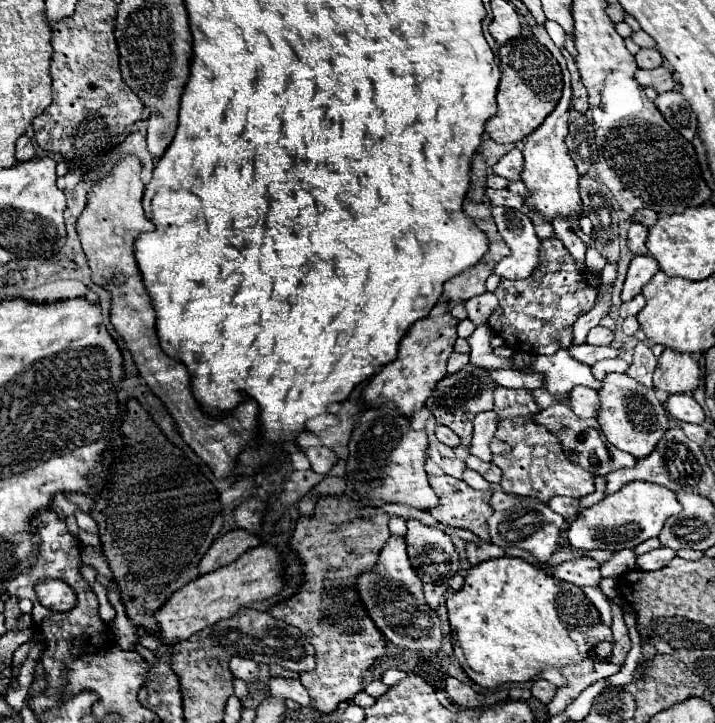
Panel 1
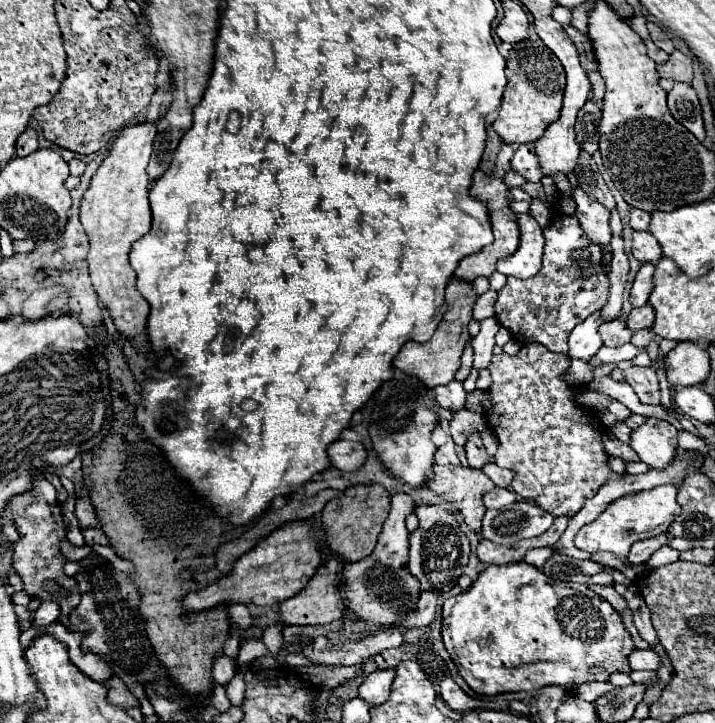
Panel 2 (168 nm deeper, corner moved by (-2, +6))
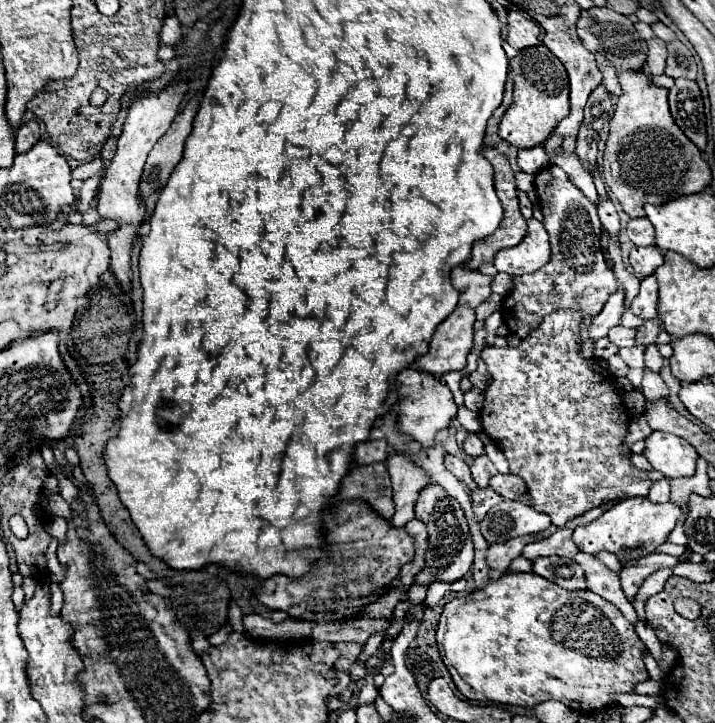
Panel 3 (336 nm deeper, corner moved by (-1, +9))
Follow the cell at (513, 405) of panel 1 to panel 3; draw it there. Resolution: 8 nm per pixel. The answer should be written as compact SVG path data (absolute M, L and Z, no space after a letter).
M555 311L551 315L547 315L547 319L543 319L543 323L539 325L539 331L535 331L535 335L529 335L527 339L521 341L519 347L503 347L503 349L497 349L497 347L485 347L481 351L481 359L487 363L487 369L491 373L491 383L489 387L485 389L485 403L483 403L483 409L481 409L481 425L485 429L485 433L493 439L493 443L503 451L503 455L507 457L509 461L509 467L511 467L511 473L523 477L523 481L527 483L527 493L529 493L529 499L533 503L533 509L541 511L541 513L547 513L553 521L553 525L557 527L563 527L567 521L571 521L573 517L581 515L583 511L595 507L595 503L603 503L603 499L623 499L623 497L647 497L649 493L649 487L651 487L651 479L647 477L645 471L639 471L631 465L629 461L629 453L631 451L625 451L621 449L621 443L623 443L623 437L627 435L627 427L629 427L629 411L625 409L623 405L623 399L615 393L615 381L611 377L603 377L599 375L597 371L591 369L591 359L583 359L577 355L577 345L579 345L579 313L577 311Z

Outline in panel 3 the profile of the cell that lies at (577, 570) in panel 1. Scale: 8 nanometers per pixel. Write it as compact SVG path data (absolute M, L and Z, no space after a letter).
M551 555L551 557L539 557L533 563L533 571L553 583L557 583L559 587L565 587L569 591L575 589L587 589L585 585L585 575L583 569L579 567L579 563L575 563L573 559L563 559L559 555Z

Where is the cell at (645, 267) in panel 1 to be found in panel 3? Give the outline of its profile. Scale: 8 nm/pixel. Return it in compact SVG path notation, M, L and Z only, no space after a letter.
M647 275L641 279L639 295L631 303L631 311L641 319L651 319L657 315L657 279Z

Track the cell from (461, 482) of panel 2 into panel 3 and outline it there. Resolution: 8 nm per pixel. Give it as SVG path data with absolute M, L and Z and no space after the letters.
M445 455L445 467L463 483L463 485L467 485L471 491L475 491L477 489L477 483L473 481L473 477L471 477L471 471L469 471L469 465L463 461L463 459L459 459L459 457L453 457L453 455Z

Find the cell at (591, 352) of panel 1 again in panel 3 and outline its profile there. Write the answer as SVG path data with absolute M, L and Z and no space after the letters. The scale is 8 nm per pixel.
M633 345L629 349L619 349L619 357L629 365L629 367L645 367L643 361L643 345Z

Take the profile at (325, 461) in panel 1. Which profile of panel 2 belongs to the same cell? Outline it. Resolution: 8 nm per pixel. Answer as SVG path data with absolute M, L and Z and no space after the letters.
M336 440L328 448L328 456L330 456L330 462L334 468L338 468L342 472L354 472L366 462L368 452L366 452L364 444L360 444L360 442Z

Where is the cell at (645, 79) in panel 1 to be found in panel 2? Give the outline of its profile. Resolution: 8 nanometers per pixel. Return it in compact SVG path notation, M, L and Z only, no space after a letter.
M674 50L670 54L670 60L658 66L658 74L660 78L672 78L676 82L692 82L692 58L682 54L680 50Z

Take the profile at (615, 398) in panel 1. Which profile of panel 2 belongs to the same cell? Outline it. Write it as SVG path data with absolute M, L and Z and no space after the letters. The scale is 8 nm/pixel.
M648 418L646 424L632 432L630 446L650 468L664 470L664 466L676 458L678 430L666 420Z

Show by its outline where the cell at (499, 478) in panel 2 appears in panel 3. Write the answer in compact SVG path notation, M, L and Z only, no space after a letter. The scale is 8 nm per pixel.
M501 473L493 475L491 481L489 481L489 485L491 485L495 491L499 491L505 499L517 499L519 495L525 493L525 483L523 483L523 479L517 477L517 475L511 475L511 473L509 473L509 475L501 475Z

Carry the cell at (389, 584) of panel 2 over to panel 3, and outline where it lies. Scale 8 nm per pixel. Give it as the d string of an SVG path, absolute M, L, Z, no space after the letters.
M391 455L387 459L387 469L393 483L393 503L395 503L395 515L391 519L391 525L405 527L405 523L415 517L413 507L417 503L419 491L429 485L429 479L413 461L399 455Z

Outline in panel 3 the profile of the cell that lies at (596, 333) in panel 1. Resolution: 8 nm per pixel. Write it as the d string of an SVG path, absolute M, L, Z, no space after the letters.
M617 325L617 327L609 329L607 337L617 347L631 347L631 345L635 345L635 329L627 329L627 327Z

